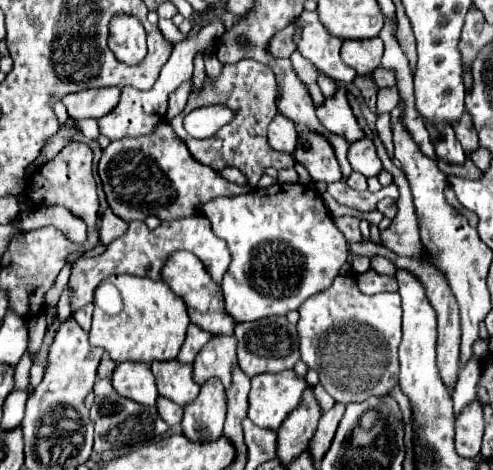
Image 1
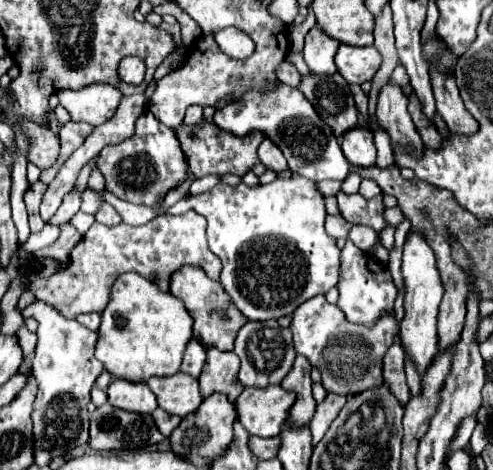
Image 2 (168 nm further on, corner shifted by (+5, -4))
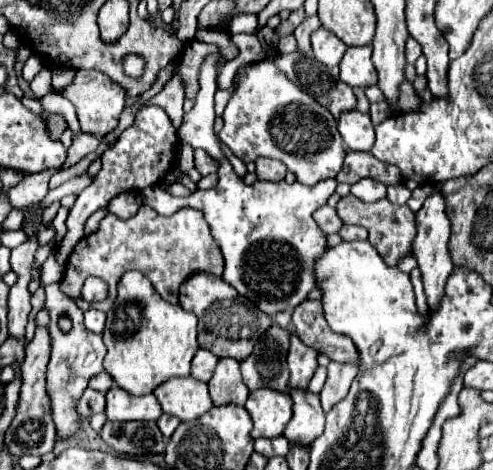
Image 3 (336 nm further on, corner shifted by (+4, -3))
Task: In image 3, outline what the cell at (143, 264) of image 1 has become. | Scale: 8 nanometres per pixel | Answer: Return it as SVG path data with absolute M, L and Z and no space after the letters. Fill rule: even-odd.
M141 206L139 212L129 220L119 220L113 214L107 214L101 220L97 232L79 240L67 260L59 288L65 296L75 300L75 304L81 310L97 308L109 312L115 300L115 286L119 278L129 270L143 272L167 302L177 304L179 284L185 278L189 278L195 272L209 272L213 276L221 276L223 260L217 244L213 244L211 240L209 226L201 212L195 212L193 208L183 208L173 216L159 216L157 212L153 212L153 208ZM89 276L99 276L107 282L109 294L105 300L87 302L81 298L81 288Z

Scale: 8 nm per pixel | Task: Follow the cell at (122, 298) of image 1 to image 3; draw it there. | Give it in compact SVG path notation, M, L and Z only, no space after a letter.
M131 270L131 272L125 272L117 284L117 298L113 308L107 312L103 340L107 346L103 368L113 376L115 384L135 396L149 394L161 382L169 378L189 376L189 362L199 348L197 346L197 316L193 316L191 312L185 312L181 306L175 306L163 300L147 276L143 276L137 270Z

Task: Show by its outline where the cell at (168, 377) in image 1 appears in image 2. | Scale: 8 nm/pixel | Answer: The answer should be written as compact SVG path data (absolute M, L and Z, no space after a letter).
M176 373L172 377L152 377L148 387L154 391L158 405L178 417L186 417L200 407L204 399L198 387L198 379L190 377L188 373Z

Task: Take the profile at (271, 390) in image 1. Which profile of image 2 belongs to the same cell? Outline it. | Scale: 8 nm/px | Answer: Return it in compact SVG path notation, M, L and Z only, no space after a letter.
M268 385L264 389L246 387L236 401L236 409L240 423L250 435L276 437L294 401L294 393L284 391L280 385Z

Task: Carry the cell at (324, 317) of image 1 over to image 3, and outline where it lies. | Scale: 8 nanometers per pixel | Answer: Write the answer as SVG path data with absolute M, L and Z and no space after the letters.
M305 300L293 312L293 328L299 340L319 354L325 354L333 362L343 364L361 364L359 350L349 336L337 334L329 328L321 300Z

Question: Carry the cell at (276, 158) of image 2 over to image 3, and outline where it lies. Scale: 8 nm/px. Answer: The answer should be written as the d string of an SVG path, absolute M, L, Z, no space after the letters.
M257 158L257 176L259 180L283 180L285 178L285 164L281 164L281 160L275 158Z

